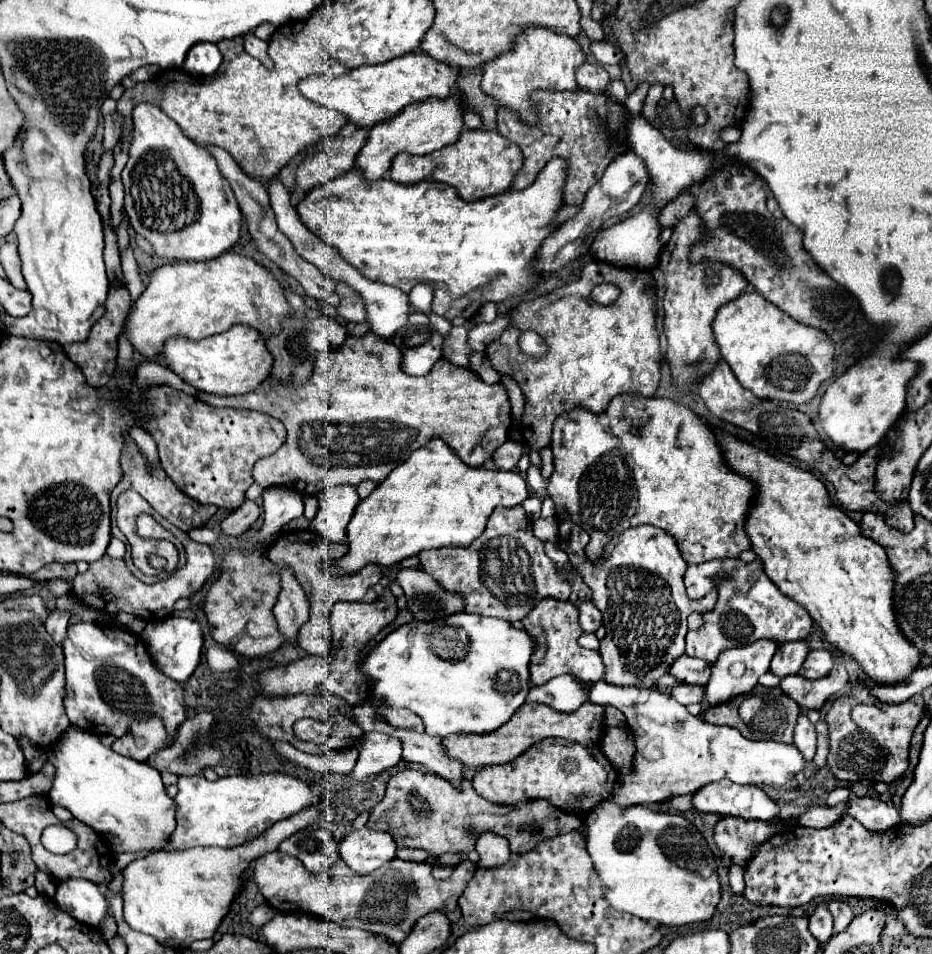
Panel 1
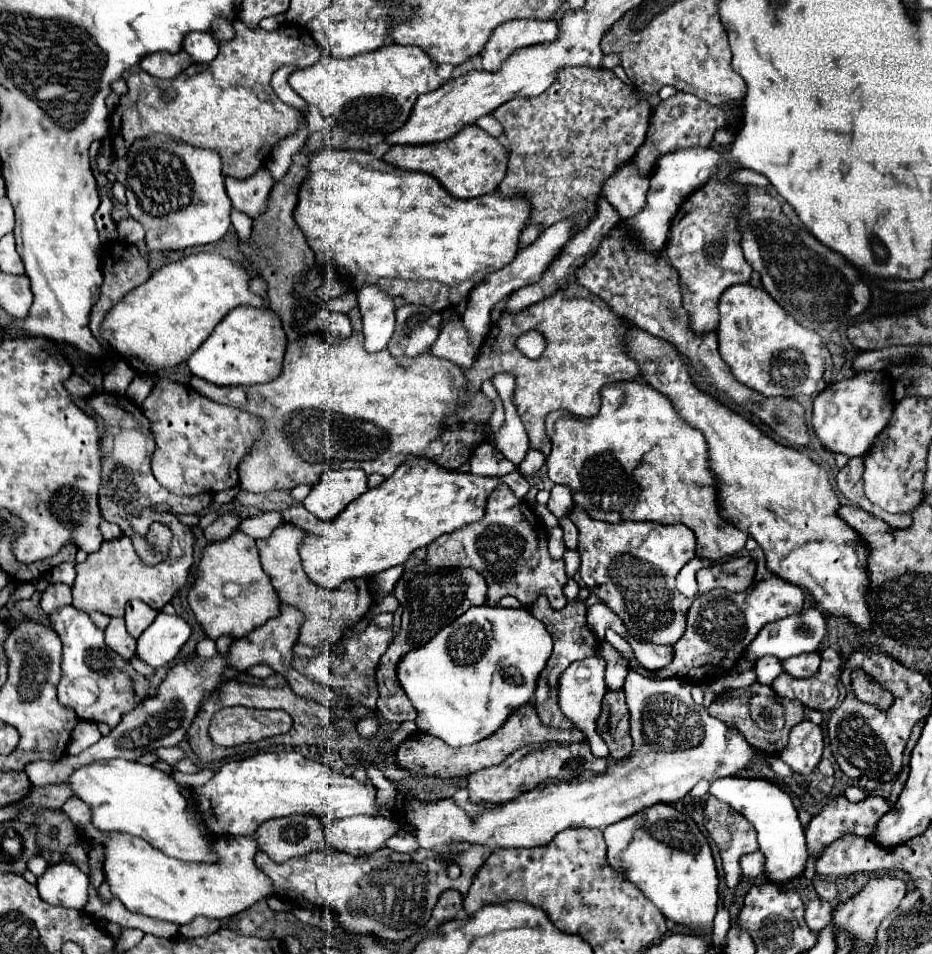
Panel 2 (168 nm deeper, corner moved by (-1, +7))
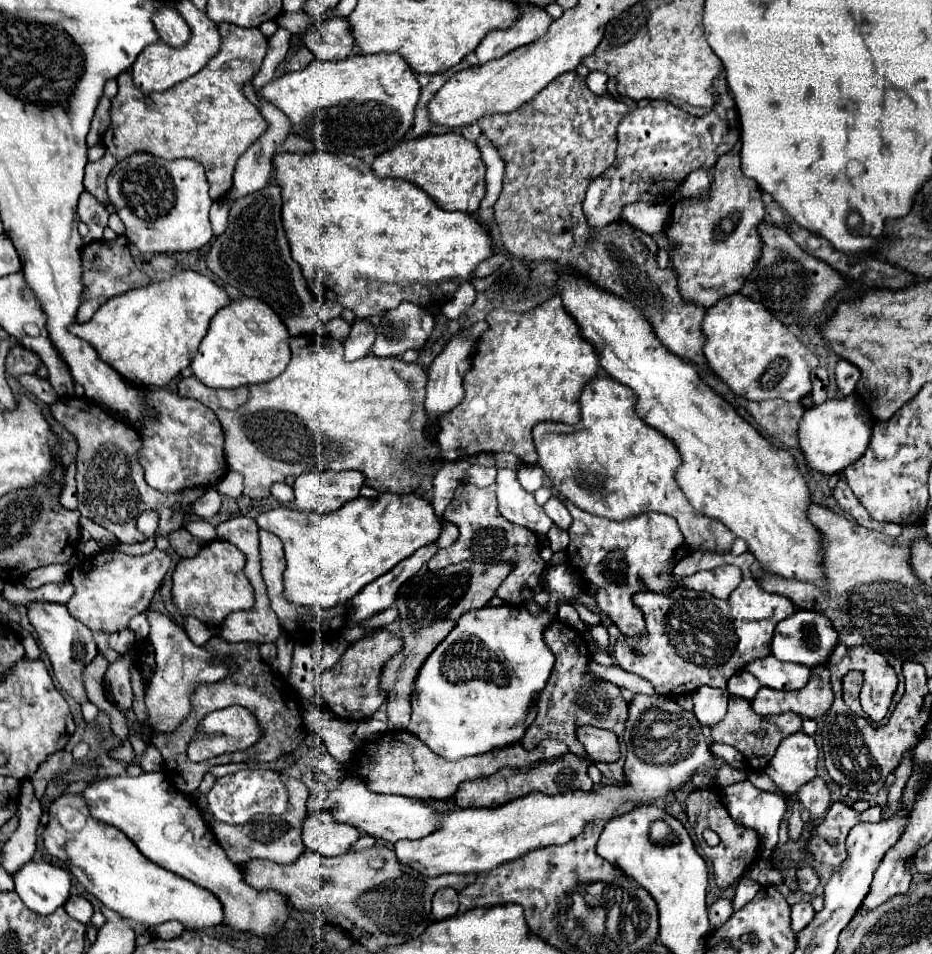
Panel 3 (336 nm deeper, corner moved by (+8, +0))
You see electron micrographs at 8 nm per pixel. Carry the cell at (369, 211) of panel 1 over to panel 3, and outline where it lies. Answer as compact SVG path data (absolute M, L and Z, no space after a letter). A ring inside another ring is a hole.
M326 151L302 155L276 153L274 167L276 185L280 185L282 191L282 225L292 249L292 259L302 267L302 275L314 296L321 295L322 287L326 300L338 301L352 309L358 319L394 309L400 301L428 307L432 305L432 297L450 299L460 283L472 281L476 265L494 253L492 237L480 229L474 215L460 211L448 213L420 187L404 179L380 179L354 155Z

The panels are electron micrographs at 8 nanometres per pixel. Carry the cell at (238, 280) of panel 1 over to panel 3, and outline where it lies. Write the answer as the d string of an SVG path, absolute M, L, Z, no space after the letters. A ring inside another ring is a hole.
M182 271L168 281L150 283L148 287L132 289L124 295L116 295L108 299L88 323L72 323L68 331L86 343L90 343L98 357L108 363L114 371L118 371L124 379L136 383L138 387L164 387L168 385L182 369L190 365L194 355L198 353L198 345L206 335L210 319L216 315L218 309L228 305L230 299L222 287L212 283L208 277L198 275L194 271Z

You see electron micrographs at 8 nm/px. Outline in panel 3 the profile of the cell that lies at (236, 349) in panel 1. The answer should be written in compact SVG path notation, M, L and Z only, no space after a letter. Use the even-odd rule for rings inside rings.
M240 297L222 307L210 321L210 329L200 343L190 367L208 387L234 389L240 385L264 383L278 377L290 361L290 333L280 317L256 297Z

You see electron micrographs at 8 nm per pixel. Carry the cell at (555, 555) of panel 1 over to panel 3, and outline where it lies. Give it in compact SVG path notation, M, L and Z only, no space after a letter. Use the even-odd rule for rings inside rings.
M552 527L548 533L546 533L546 537L548 537L548 541L550 541L550 547L552 547L552 551L564 551L566 547L568 547L568 533L564 531L564 529L560 529L560 527Z

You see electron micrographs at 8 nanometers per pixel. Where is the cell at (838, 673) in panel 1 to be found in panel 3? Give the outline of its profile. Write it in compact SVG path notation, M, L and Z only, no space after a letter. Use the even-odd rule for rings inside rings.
M824 665L812 667L810 681L800 691L776 691L762 687L752 699L752 711L758 715L776 713L798 713L800 717L818 719L822 717L834 701L834 691L830 685L830 669Z

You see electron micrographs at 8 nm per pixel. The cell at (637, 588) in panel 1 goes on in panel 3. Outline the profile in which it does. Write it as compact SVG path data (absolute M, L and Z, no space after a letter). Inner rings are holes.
M564 501L564 505L572 515L572 525L568 529L570 545L566 549L568 563L574 569L580 569L580 573L584 573L584 581L588 581L590 595L594 587L598 609L606 613L622 633L644 635L644 619L640 617L640 609L632 605L632 593L638 593L640 589L668 589L668 573L672 571L672 565L676 565L676 561L672 561L674 553L684 543L676 521L664 513L652 513L652 511L638 517L628 517L624 521L610 521L606 517L596 517L592 513L586 513L576 505L572 505L570 501Z

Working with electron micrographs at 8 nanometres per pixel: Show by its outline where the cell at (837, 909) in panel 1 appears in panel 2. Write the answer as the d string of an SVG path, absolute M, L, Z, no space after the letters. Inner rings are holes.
M815 880L815 882L813 882L813 886L815 886L815 890L817 890L817 894L819 894L819 898L821 898L821 900L831 902L835 908L839 906L839 890L837 890L837 886L835 886L833 882Z

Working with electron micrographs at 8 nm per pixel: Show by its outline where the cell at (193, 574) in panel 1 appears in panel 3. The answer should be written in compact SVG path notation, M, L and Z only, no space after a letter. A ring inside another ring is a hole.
M102 549L98 555L72 569L70 583L74 585L76 593L68 601L68 609L92 631L114 633L126 629L128 621L134 615L148 611L152 597L158 591L168 567L170 557L158 549L140 557L130 557L112 549Z

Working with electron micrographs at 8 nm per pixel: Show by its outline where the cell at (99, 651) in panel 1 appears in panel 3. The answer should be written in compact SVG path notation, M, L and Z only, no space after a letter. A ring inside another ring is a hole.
M32 601L28 605L28 621L32 623L34 631L38 633L40 645L48 653L54 675L56 675L58 683L62 685L62 689L68 691L68 695L72 695L74 701L78 701L78 703L88 701L86 691L84 691L84 683L82 683L82 669L98 655L96 643L92 639L92 631L84 623L74 619L66 605L58 605L58 603Z

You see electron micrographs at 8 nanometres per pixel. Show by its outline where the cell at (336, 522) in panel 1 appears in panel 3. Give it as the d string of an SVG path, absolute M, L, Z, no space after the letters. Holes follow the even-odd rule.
M318 471L302 473L294 483L294 505L298 511L332 513L358 497L364 485L362 471Z

